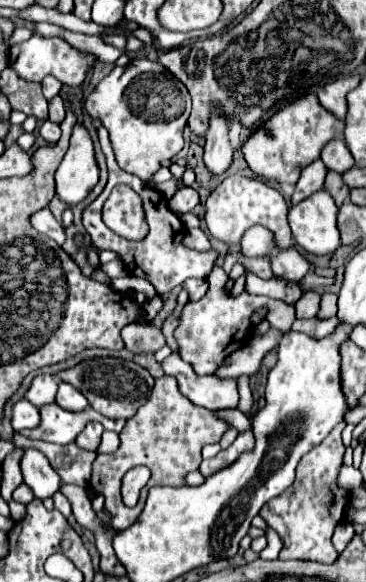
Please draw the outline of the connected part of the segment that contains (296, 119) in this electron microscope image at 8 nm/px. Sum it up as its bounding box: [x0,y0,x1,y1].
[242,93,344,185]

